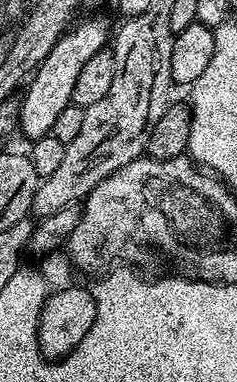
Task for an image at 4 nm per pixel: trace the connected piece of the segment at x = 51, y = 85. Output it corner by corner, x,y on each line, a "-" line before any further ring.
86,19
83,23
75,22
65,34
56,41
55,47
47,55
47,59
39,64
25,84
26,96
21,96
18,105
17,130
27,135
30,141
44,138
51,134
56,117
66,106
72,104
72,88
80,78
80,69
86,62
107,46
112,35
109,27
102,19

